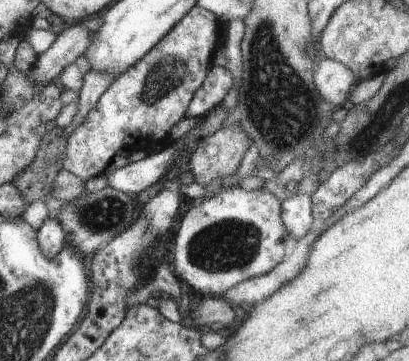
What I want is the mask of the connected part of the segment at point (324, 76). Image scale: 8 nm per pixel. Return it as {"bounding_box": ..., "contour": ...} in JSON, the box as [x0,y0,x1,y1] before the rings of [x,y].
{"bounding_box":[314,58,355,109],"contour":[[[325,58],[316,65],[314,73],[316,88],[320,96],[336,109],[348,105],[355,81],[354,71],[336,59]]]}

